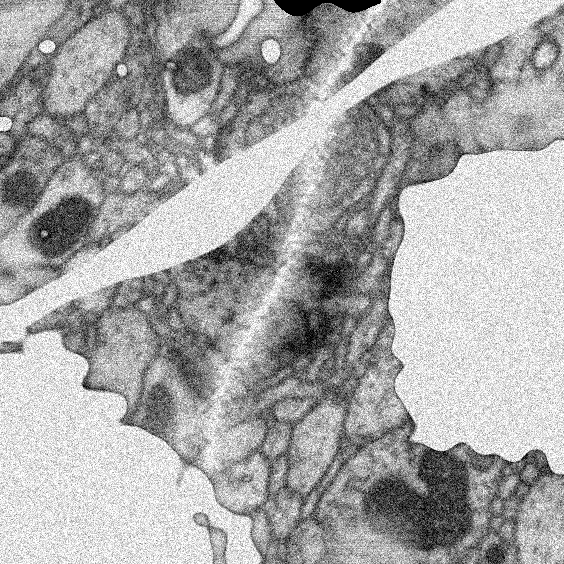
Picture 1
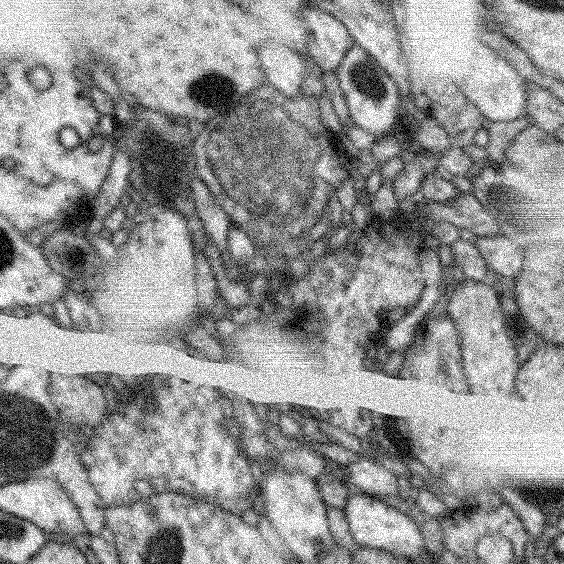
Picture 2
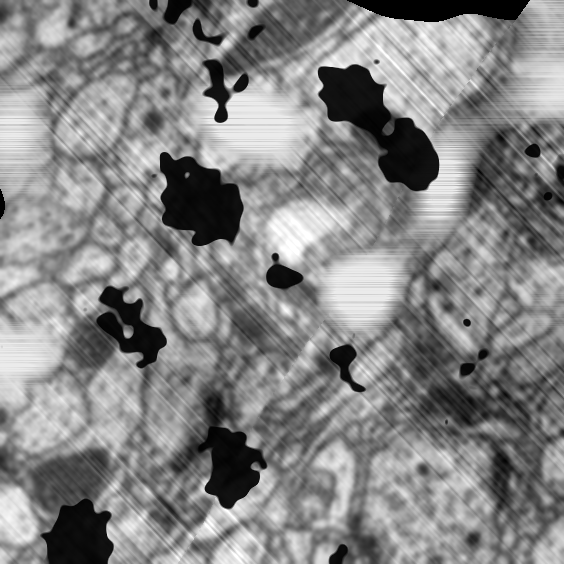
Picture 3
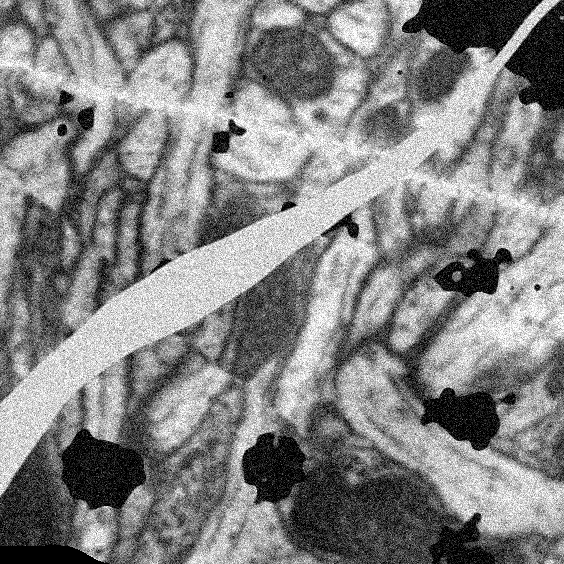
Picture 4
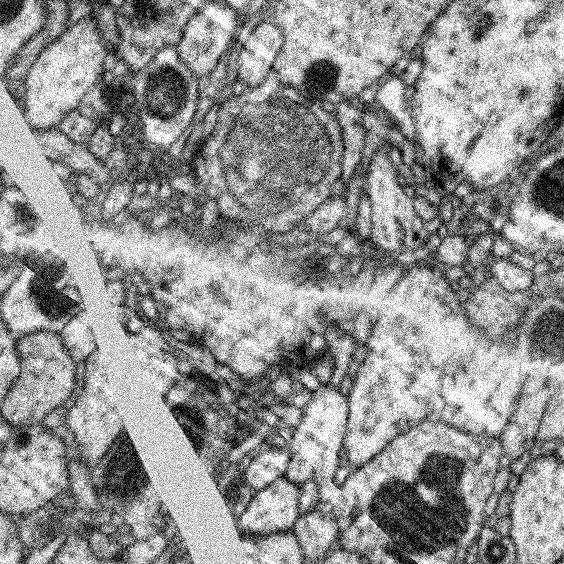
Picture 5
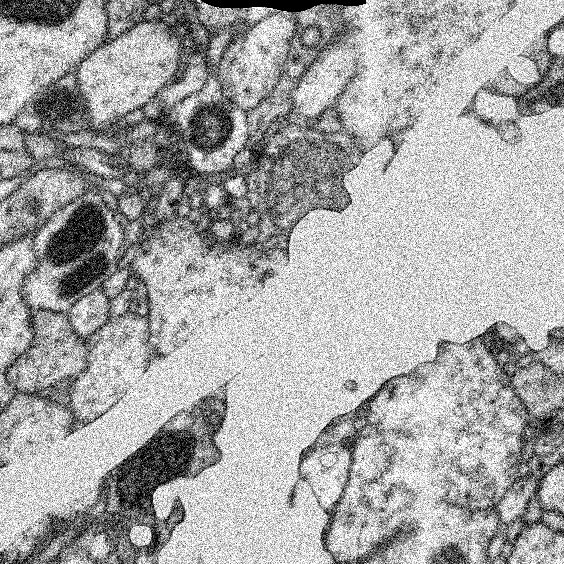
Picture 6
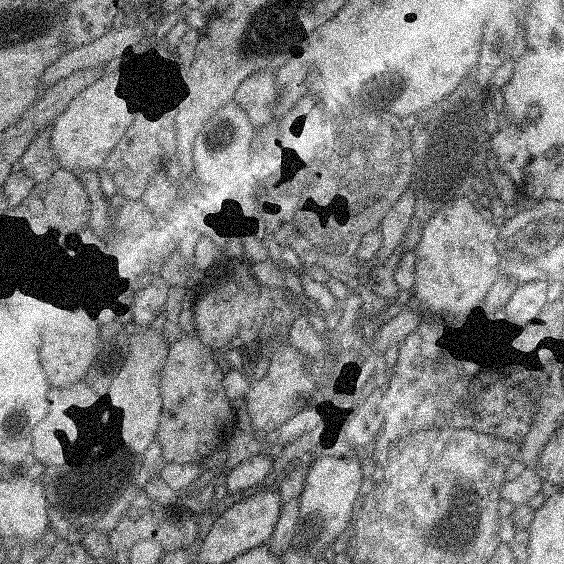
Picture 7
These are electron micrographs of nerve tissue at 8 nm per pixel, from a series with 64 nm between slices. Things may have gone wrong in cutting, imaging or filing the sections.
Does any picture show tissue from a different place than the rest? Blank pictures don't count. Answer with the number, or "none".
4

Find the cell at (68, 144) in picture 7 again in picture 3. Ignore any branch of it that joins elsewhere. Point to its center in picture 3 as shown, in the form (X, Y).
(89, 127)

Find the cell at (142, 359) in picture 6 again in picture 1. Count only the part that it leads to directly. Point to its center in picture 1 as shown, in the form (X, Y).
(127, 341)

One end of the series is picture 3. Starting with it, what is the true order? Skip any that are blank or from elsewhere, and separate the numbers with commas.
3, 7, 2, 1, 5, 6

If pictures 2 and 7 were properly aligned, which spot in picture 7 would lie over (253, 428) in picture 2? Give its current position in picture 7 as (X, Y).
(368, 407)

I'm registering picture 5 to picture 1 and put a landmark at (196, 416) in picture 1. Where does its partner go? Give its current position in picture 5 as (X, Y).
(215, 430)

